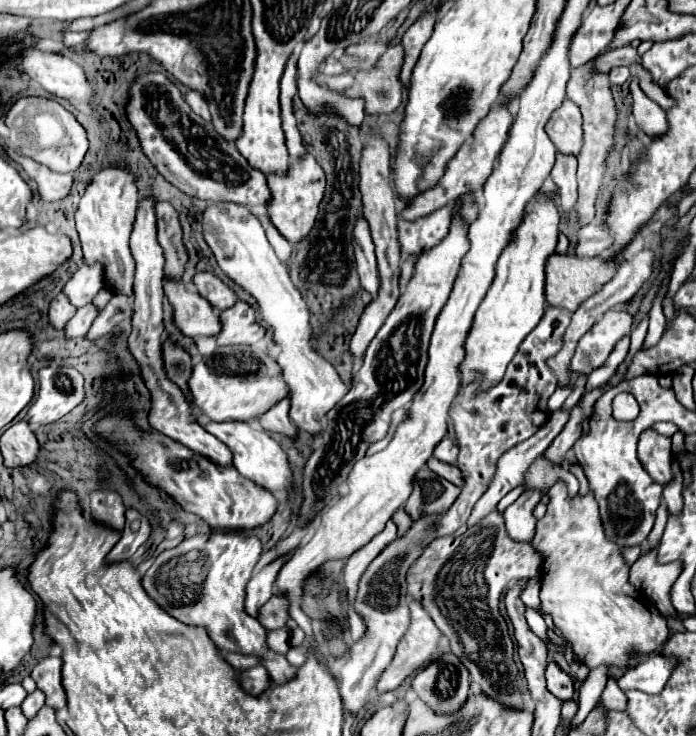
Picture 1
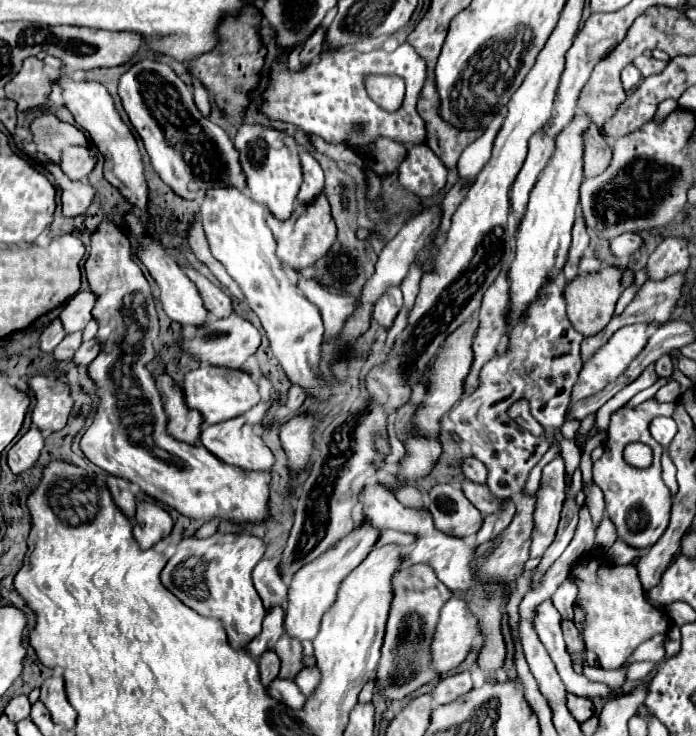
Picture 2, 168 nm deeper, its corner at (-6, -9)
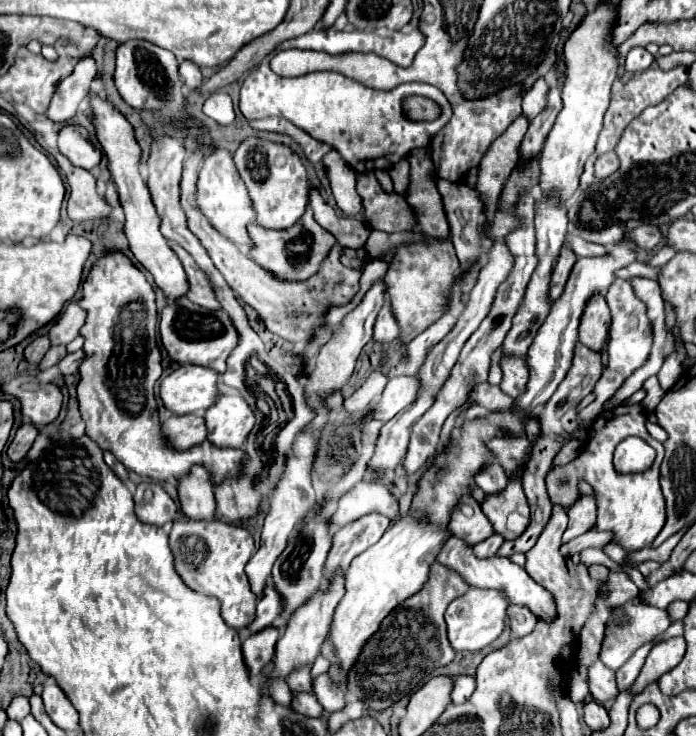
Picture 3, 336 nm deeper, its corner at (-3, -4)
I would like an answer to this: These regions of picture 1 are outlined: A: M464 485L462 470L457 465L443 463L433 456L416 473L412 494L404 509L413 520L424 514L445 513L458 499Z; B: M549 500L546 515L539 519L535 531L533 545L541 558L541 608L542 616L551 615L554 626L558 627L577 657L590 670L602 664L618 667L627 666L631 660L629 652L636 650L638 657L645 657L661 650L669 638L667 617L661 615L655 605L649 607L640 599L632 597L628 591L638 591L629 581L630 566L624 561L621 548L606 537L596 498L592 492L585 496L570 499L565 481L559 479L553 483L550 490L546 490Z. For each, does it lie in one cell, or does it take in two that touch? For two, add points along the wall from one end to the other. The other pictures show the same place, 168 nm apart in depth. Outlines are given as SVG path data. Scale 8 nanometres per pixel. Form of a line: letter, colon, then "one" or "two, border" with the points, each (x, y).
A: two, border (427, 466), (439, 476), (460, 488)
B: one

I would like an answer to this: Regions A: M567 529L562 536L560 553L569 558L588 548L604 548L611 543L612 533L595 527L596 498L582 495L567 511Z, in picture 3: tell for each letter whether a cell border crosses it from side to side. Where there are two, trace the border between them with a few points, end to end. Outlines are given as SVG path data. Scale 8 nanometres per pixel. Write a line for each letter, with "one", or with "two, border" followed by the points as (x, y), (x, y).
A: two, border (594, 528), (590, 528), (562, 542)

